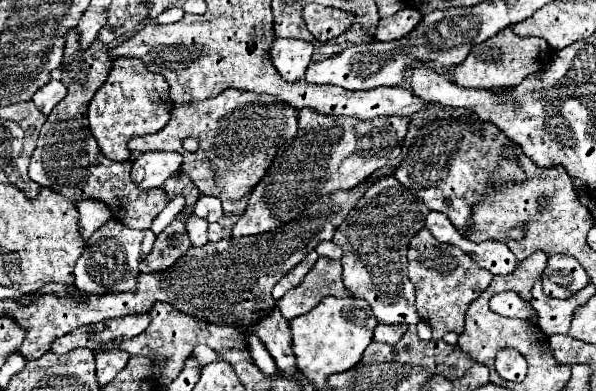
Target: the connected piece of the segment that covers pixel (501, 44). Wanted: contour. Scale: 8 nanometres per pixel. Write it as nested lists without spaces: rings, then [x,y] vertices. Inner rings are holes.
[[[511,27],[479,43],[467,55],[463,63],[459,63],[453,71],[455,83],[459,87],[475,87],[475,89],[499,89],[499,87],[517,87],[527,75],[541,71],[545,63],[551,59],[551,47],[541,37],[519,37],[513,33]]]

